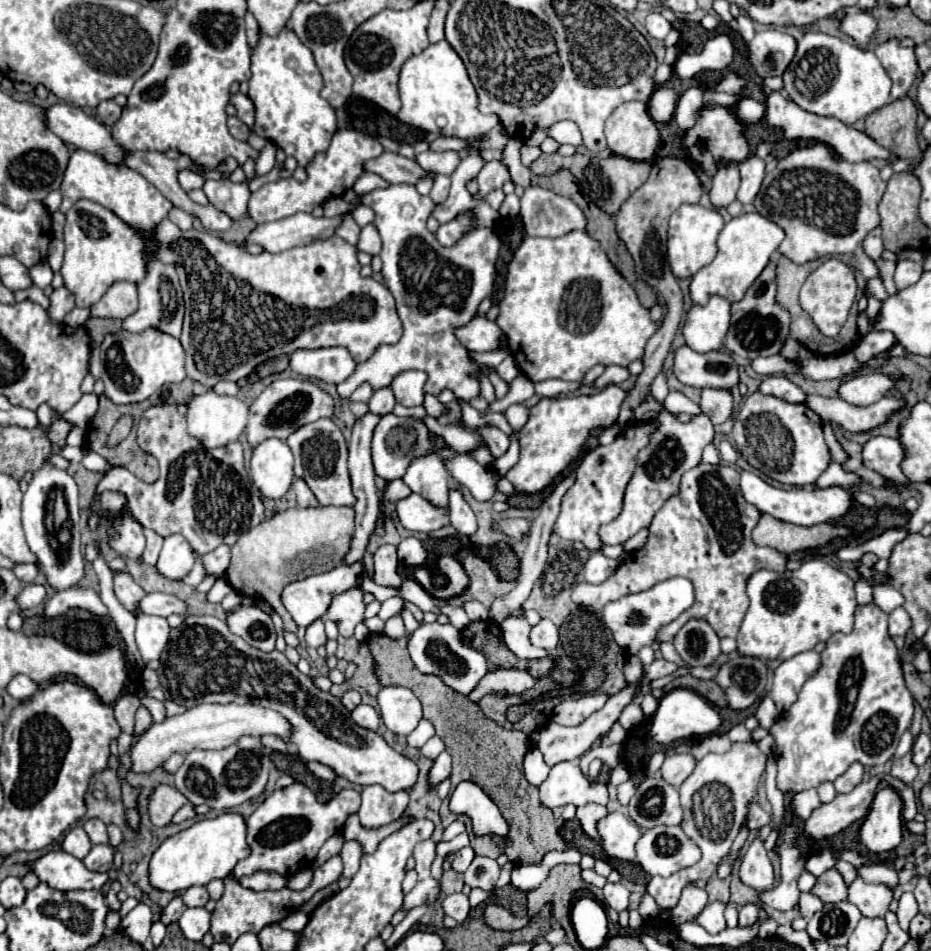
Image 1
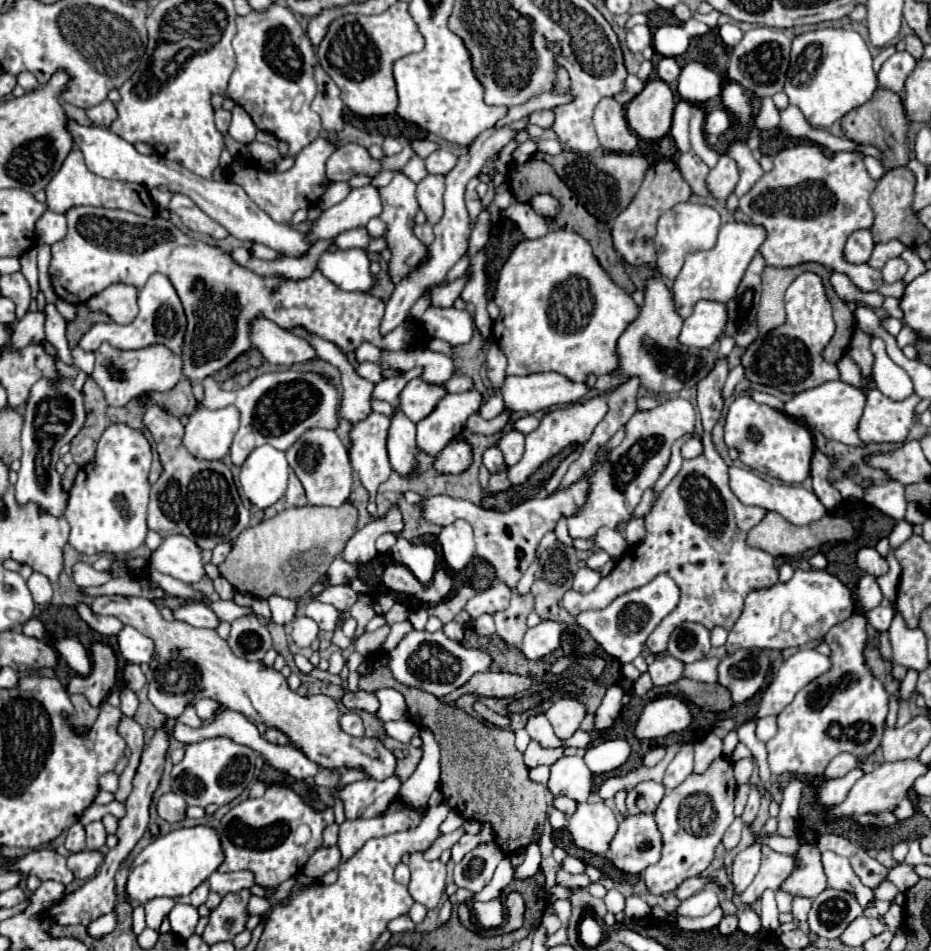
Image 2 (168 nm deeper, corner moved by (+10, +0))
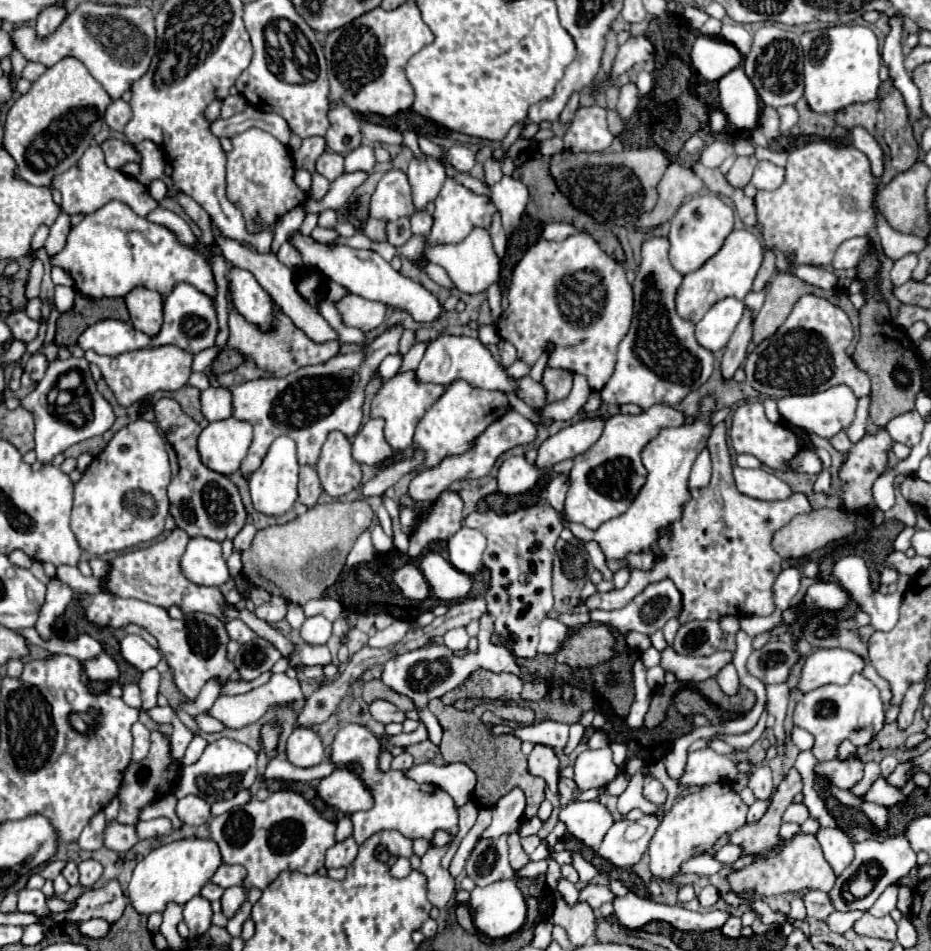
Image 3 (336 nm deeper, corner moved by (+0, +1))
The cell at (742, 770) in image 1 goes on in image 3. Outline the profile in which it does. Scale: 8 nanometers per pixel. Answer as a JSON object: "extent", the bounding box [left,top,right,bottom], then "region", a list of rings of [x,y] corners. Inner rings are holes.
{"extent":[648,783,748,879],"region":[[[714,783],[702,787],[698,793],[692,793],[684,799],[678,799],[670,811],[664,815],[656,833],[650,839],[648,855],[650,855],[650,871],[660,879],[670,879],[678,873],[680,865],[708,851],[718,837],[728,835],[746,823],[748,805],[740,799],[736,791],[732,791],[730,783]]]}

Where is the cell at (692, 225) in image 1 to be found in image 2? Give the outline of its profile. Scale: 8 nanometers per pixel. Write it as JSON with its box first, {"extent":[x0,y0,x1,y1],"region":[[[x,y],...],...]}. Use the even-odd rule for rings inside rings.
{"extent":[656,202,720,280],"region":[[[682,202],[676,204],[674,208],[670,208],[668,212],[662,214],[662,218],[658,220],[658,232],[656,232],[656,266],[658,270],[668,278],[672,276],[672,280],[680,274],[684,258],[692,252],[700,252],[700,250],[710,250],[716,244],[716,234],[720,228],[720,214],[710,208],[710,206],[702,206],[702,204],[692,204],[692,202]]]}

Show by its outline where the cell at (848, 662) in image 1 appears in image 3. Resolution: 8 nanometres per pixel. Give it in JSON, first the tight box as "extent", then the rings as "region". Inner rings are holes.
{"extent":[794,675,884,761],"region":[[[854,675],[848,685],[822,685],[808,691],[794,711],[794,725],[810,731],[816,737],[812,753],[820,761],[830,761],[836,757],[836,747],[844,739],[852,739],[856,747],[868,745],[880,731],[884,721],[884,703],[880,699],[878,687],[862,675]]]}

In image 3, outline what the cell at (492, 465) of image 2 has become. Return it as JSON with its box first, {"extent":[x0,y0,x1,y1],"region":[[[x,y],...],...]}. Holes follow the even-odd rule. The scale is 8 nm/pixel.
{"extent":[498,457,542,495],"region":[[[508,457],[498,469],[498,491],[504,495],[526,493],[542,475],[542,469],[530,465],[524,457]]]}

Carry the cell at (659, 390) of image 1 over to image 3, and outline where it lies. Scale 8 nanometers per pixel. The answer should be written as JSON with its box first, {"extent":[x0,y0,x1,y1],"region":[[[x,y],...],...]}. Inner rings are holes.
{"extent":[564,405,684,529],"region":[[[652,405],[640,415],[614,415],[604,423],[602,437],[584,453],[574,459],[570,471],[570,487],[564,499],[564,521],[582,523],[588,529],[600,527],[604,521],[614,519],[630,507],[638,487],[646,481],[646,469],[640,461],[642,447],[658,435],[664,427],[676,427],[684,423],[684,415],[670,405]]]}

